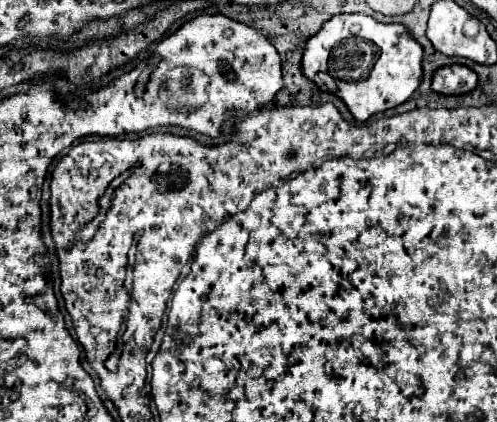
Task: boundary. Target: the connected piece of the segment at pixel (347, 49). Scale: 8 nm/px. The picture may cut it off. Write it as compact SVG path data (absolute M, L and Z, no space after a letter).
M360 13L336 15L306 43L302 73L316 87L340 97L356 121L408 101L422 81L422 47L400 23L384 25Z

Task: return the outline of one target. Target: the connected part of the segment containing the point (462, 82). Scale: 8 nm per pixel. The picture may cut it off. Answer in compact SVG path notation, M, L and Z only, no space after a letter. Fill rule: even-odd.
M444 65L432 77L432 91L440 95L466 95L478 85L478 75L466 65Z

